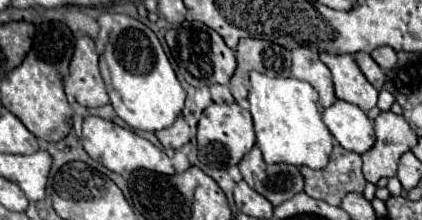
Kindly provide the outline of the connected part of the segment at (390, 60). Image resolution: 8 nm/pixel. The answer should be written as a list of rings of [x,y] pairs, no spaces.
[[[378,47],[370,55],[382,69],[392,69],[396,65],[396,51],[392,47]]]

